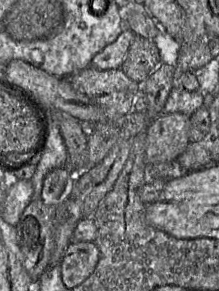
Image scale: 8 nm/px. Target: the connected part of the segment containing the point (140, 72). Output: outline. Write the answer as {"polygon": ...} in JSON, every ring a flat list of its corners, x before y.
{"polygon":[[136,36,120,69,132,81,142,83,160,62,160,53,153,40]]}

